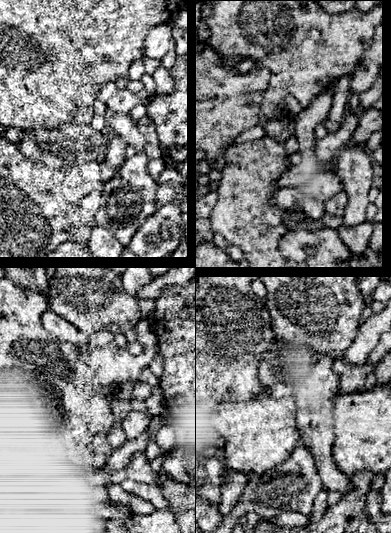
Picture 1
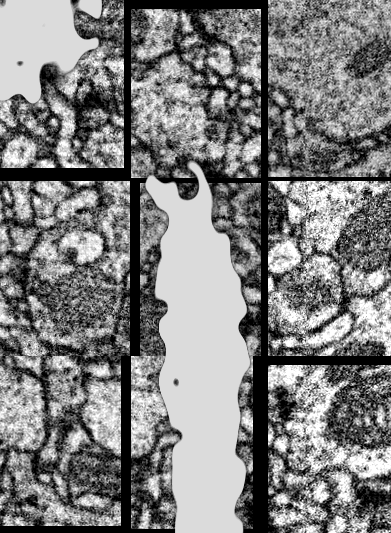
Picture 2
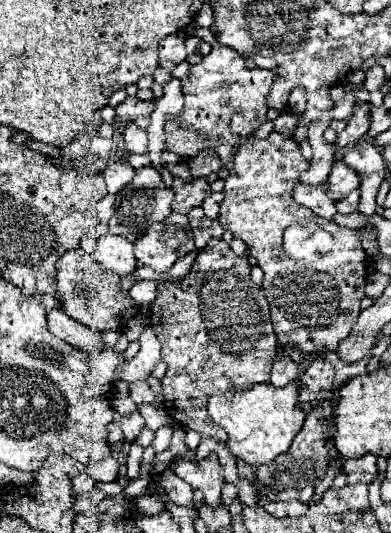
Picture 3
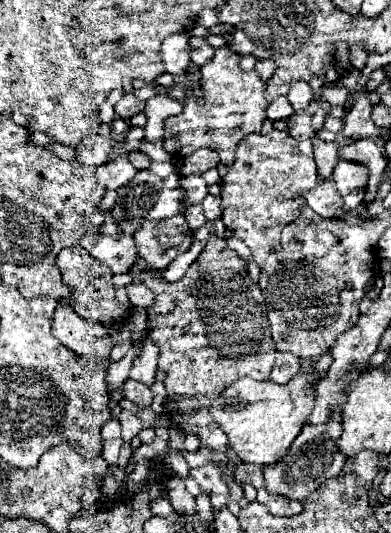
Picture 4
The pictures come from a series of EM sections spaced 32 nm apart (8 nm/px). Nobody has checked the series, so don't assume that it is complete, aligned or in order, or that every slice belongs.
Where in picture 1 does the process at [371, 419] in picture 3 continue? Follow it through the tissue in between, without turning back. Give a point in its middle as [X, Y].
[367, 424]

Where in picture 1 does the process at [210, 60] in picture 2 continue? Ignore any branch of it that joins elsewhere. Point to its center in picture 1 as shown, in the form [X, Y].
[160, 41]

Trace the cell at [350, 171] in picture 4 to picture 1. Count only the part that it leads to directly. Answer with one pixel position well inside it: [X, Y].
[326, 184]

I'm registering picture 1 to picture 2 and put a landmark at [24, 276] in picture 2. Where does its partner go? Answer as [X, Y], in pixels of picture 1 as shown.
[364, 283]

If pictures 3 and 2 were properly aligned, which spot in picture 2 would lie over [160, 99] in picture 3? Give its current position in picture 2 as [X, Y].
[230, 107]

